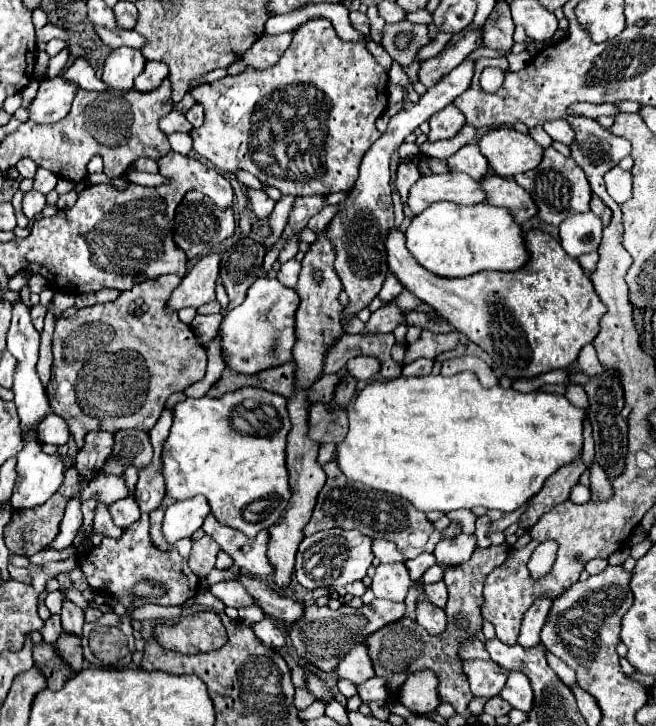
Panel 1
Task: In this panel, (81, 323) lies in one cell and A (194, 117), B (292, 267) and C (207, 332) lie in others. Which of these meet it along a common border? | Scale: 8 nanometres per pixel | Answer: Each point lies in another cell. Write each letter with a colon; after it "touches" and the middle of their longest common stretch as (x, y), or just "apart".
A: apart
B: apart
C: touches (196, 336)

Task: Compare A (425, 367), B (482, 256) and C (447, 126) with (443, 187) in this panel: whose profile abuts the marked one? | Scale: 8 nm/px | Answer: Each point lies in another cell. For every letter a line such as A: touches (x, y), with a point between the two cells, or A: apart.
A: apart
B: touches (453, 202)
C: apart

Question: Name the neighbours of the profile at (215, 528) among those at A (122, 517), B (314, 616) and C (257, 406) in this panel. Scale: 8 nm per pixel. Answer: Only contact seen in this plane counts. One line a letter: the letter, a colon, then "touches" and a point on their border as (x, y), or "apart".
A: apart
B: apart
C: touches (235, 528)

